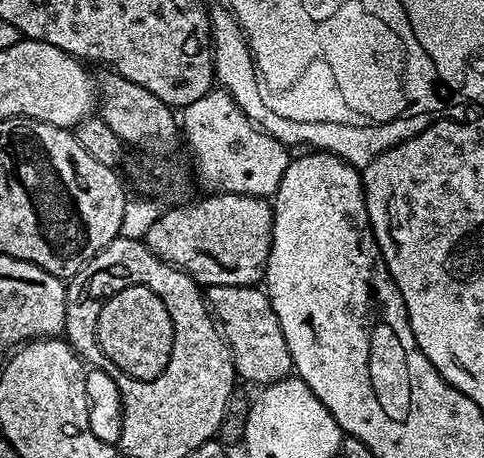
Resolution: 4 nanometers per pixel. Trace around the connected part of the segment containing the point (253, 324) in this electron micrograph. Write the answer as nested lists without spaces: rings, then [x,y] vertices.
[[[210,286],[207,298],[212,313],[225,335],[235,359],[235,374],[238,379],[246,378],[257,388],[281,383],[294,373],[291,352],[283,346],[283,334],[279,334],[279,320],[269,303],[269,295],[257,286]]]

